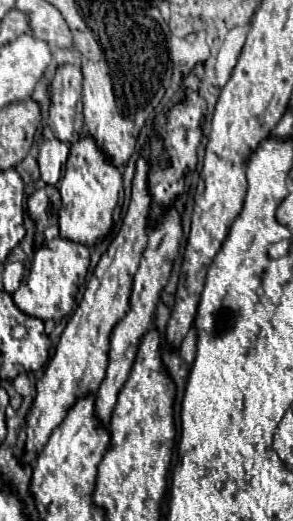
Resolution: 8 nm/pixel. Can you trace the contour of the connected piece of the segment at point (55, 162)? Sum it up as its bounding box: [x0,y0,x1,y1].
[38,138,68,184]

